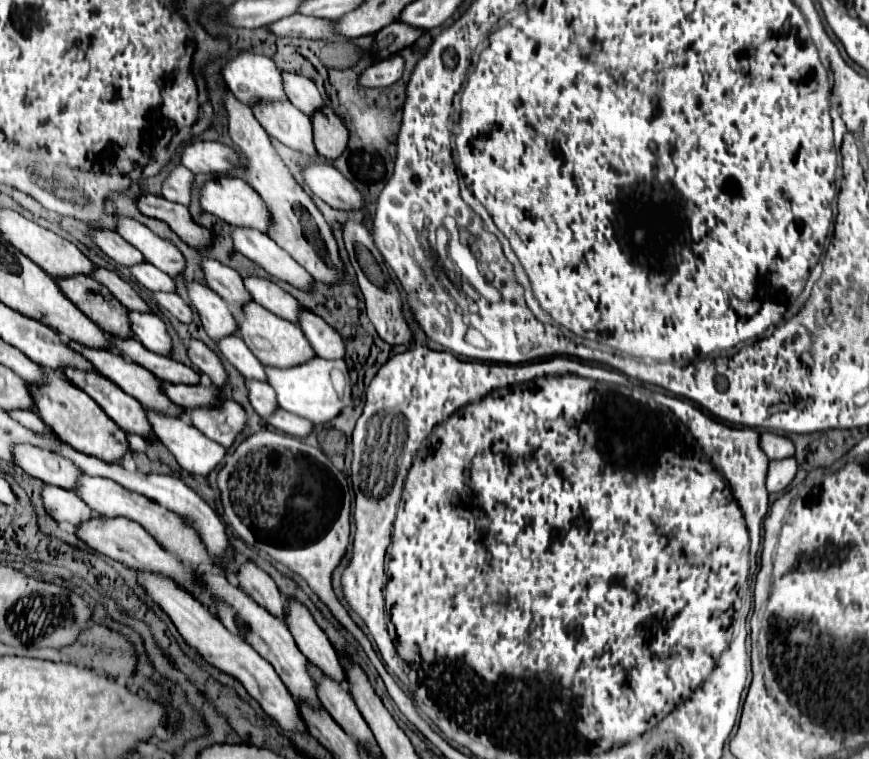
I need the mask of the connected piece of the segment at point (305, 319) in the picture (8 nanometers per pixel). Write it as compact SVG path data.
M302 310L300 316L300 328L312 348L316 350L316 356L320 358L344 358L346 356L346 342L334 330L326 320L318 318L316 314Z

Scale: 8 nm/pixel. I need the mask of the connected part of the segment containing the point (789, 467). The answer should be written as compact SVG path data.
M794 458L772 460L770 468L768 468L768 480L766 480L768 492L786 490L786 486L792 482L794 474L796 474L796 460Z

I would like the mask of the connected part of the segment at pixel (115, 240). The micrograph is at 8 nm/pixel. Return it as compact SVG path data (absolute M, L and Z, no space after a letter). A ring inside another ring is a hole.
M94 230L92 240L96 242L96 246L106 252L112 260L116 260L122 266L134 266L134 264L142 264L146 262L140 254L140 250L134 250L134 246L130 246L130 242L126 242L122 236L118 236L116 232L110 230Z

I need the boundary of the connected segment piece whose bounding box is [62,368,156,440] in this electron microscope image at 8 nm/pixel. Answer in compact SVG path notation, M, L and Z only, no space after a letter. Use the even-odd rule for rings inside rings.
M66 368L62 372L74 386L82 388L90 398L94 398L98 406L126 432L138 434L144 440L156 440L154 434L150 434L150 422L146 422L146 416L142 414L142 404L122 392L114 382L100 374L90 374L74 368Z

